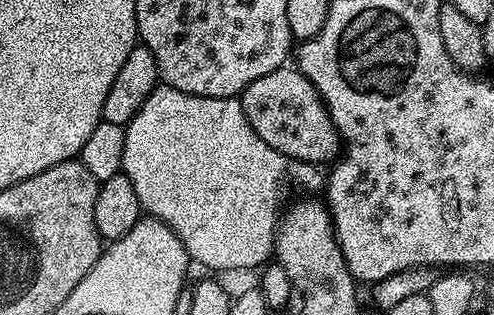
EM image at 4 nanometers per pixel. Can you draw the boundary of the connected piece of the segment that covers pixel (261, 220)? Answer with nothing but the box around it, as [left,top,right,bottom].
[121,84,317,272]

